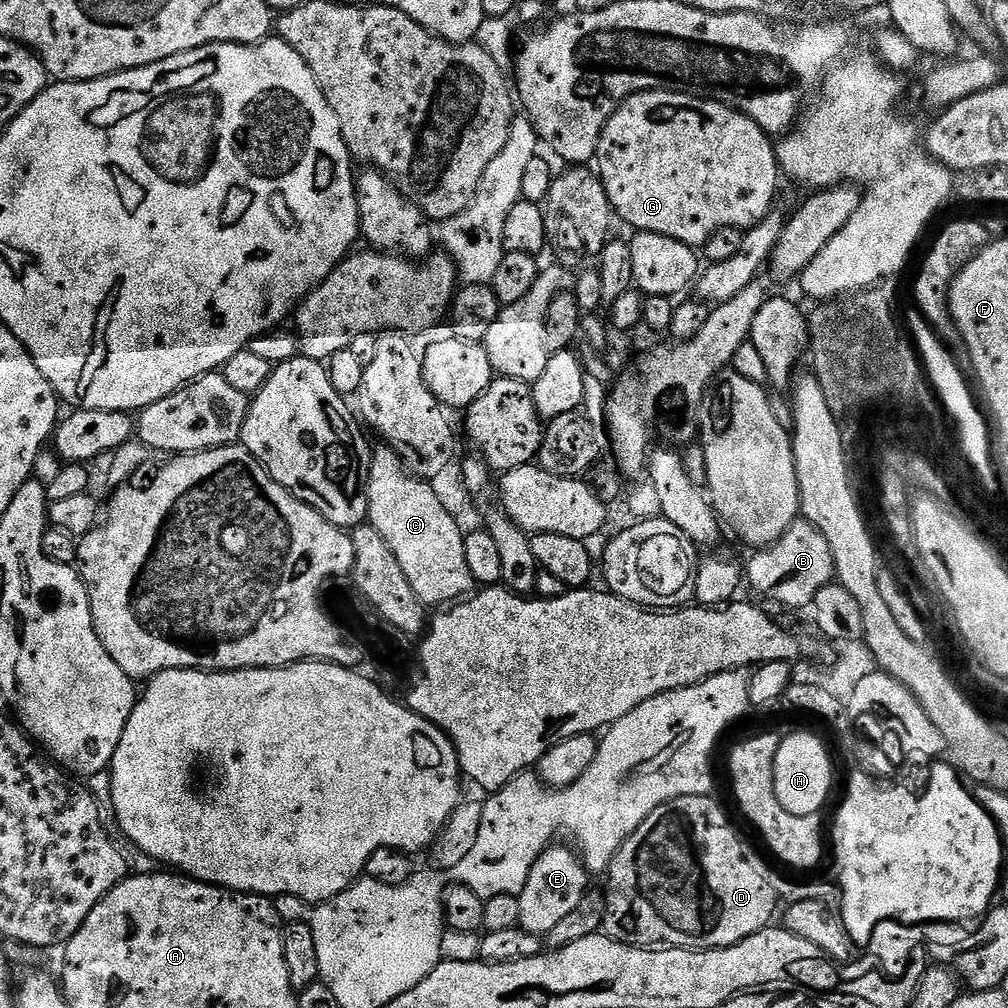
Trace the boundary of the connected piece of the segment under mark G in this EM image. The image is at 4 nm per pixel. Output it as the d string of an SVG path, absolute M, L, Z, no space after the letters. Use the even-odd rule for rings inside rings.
M653 90L651 92L635 92L628 96L616 109L606 122L606 126L600 135L598 150L594 161L598 169L598 175L605 186L605 192L609 196L609 202L613 213L620 216L639 232L653 232L656 235L664 235L666 238L676 239L680 243L688 244L693 249L699 249L710 236L723 228L749 229L755 224L760 224L773 211L772 203L776 200L776 187L782 181L782 173L779 164L776 163L776 149L767 132L763 132L744 112L738 112L727 104L721 104L719 100L701 98L690 92L673 92L671 90Z

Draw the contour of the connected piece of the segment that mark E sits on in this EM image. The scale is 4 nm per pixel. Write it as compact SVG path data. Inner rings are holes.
M553 846L547 848L544 853L536 859L534 866L530 870L530 878L526 878L526 886L520 891L520 923L519 927L525 932L533 932L541 938L547 937L550 930L554 930L554 926L558 926L558 922L562 922L562 918L566 918L570 914L574 914L574 910L582 902L582 898L590 890L590 873L584 867L583 859L571 847Z

